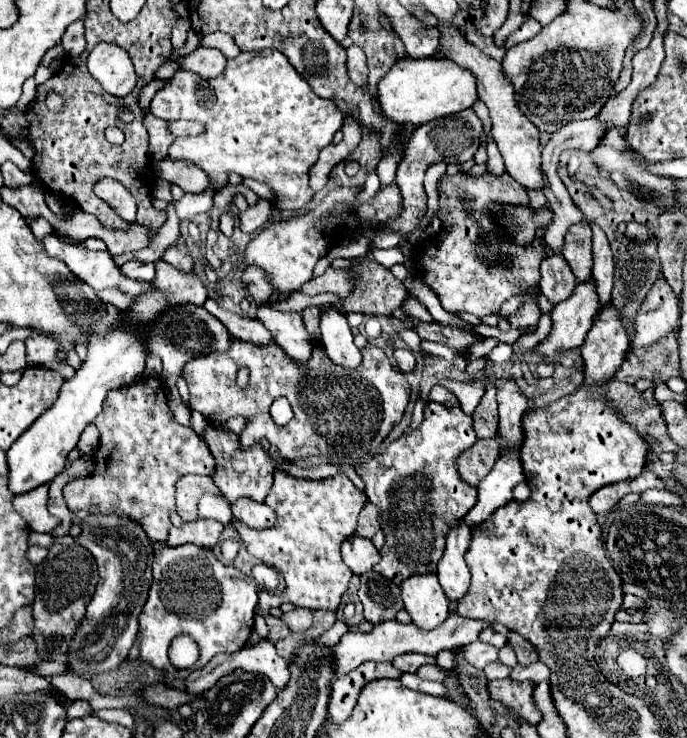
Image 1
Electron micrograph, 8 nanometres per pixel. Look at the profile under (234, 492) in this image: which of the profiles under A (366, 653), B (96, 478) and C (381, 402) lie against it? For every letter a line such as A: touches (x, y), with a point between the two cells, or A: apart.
A: apart
B: touches (212, 457)
C: touches (245, 448)

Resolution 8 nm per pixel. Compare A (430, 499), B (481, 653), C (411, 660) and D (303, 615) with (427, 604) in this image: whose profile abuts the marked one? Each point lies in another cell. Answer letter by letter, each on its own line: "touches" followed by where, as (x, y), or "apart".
A: touches (416, 575)
B: apart
C: apart
D: apart

